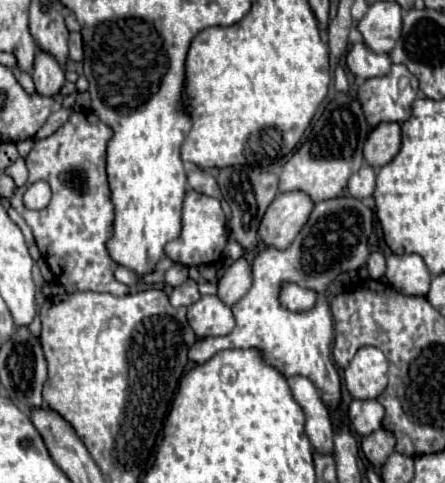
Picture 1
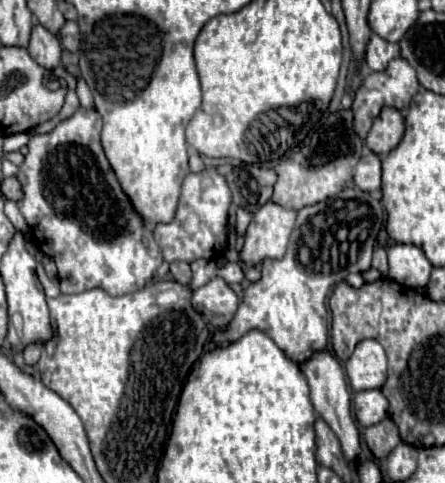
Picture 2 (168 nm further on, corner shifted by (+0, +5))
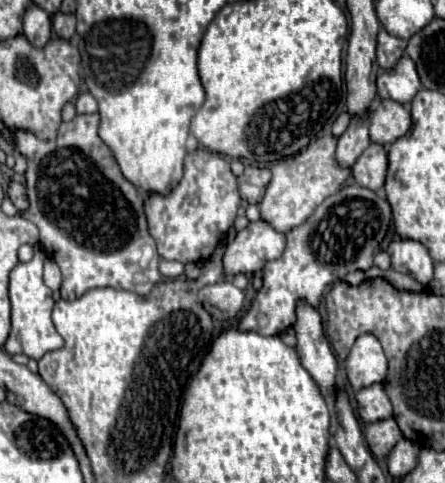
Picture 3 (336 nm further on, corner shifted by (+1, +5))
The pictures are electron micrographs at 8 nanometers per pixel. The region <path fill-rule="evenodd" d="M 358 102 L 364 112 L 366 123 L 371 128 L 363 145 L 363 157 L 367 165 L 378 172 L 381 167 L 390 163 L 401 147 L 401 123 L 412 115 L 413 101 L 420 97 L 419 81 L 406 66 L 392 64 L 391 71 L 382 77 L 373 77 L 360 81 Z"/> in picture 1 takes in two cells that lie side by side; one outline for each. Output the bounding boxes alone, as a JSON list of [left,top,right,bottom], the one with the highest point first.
[[355,64,420,128],[363,122,401,172]]

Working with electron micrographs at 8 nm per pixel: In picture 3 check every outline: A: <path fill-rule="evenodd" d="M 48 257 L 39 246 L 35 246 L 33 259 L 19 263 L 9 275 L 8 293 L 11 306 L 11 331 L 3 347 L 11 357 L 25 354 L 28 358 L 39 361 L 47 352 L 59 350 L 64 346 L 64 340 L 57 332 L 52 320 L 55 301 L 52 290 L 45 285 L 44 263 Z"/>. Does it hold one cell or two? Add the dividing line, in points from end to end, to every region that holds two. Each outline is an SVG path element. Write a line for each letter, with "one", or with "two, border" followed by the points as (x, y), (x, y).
A: one

